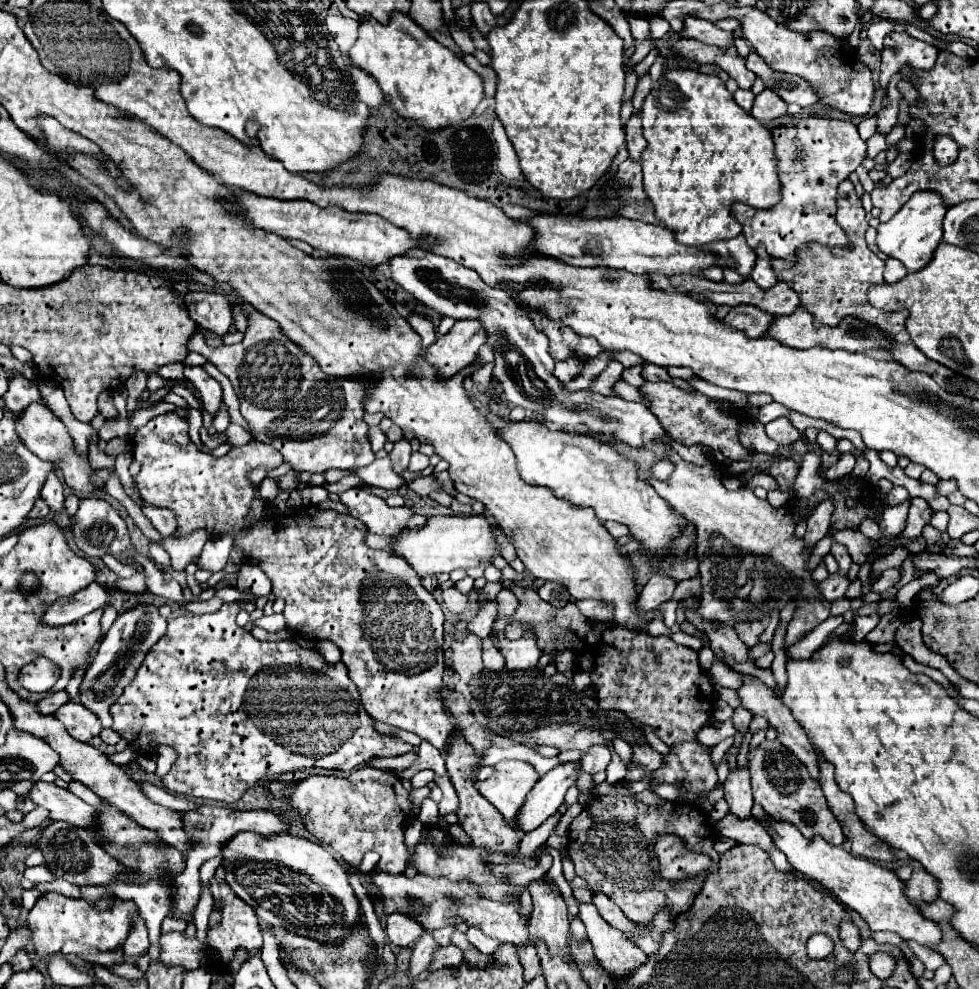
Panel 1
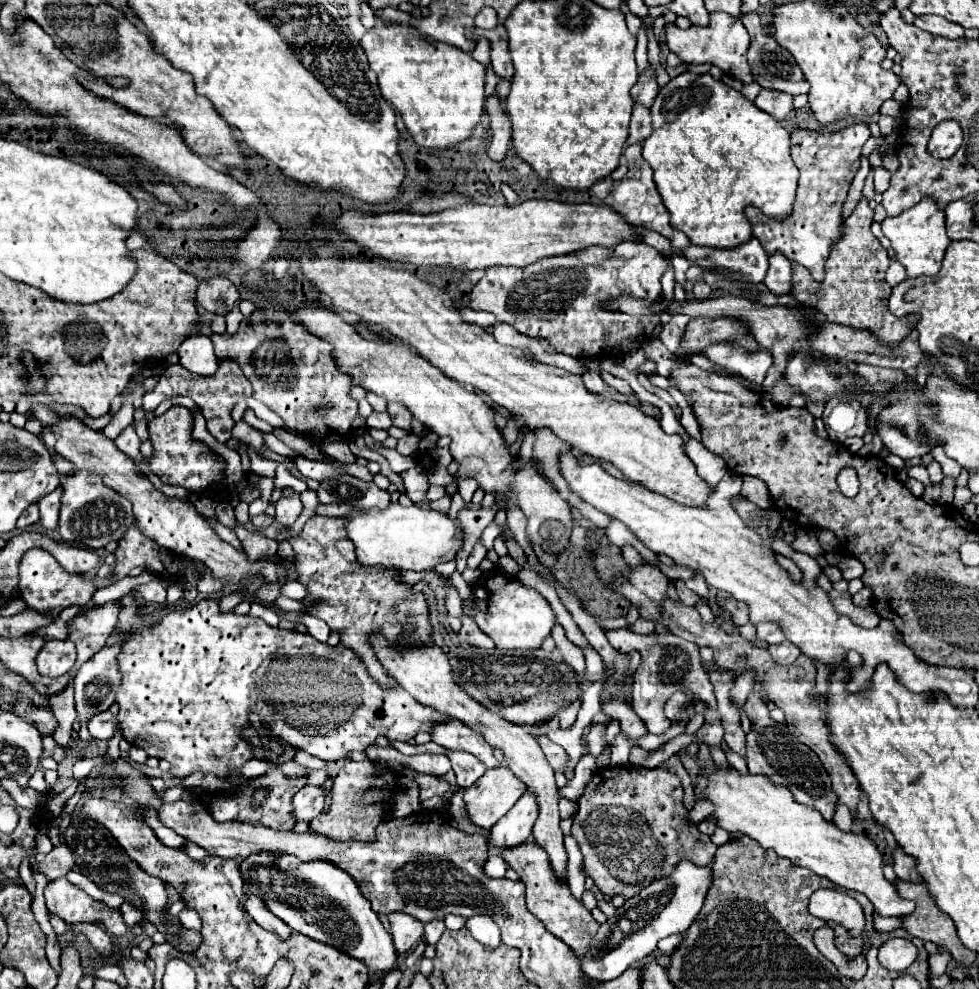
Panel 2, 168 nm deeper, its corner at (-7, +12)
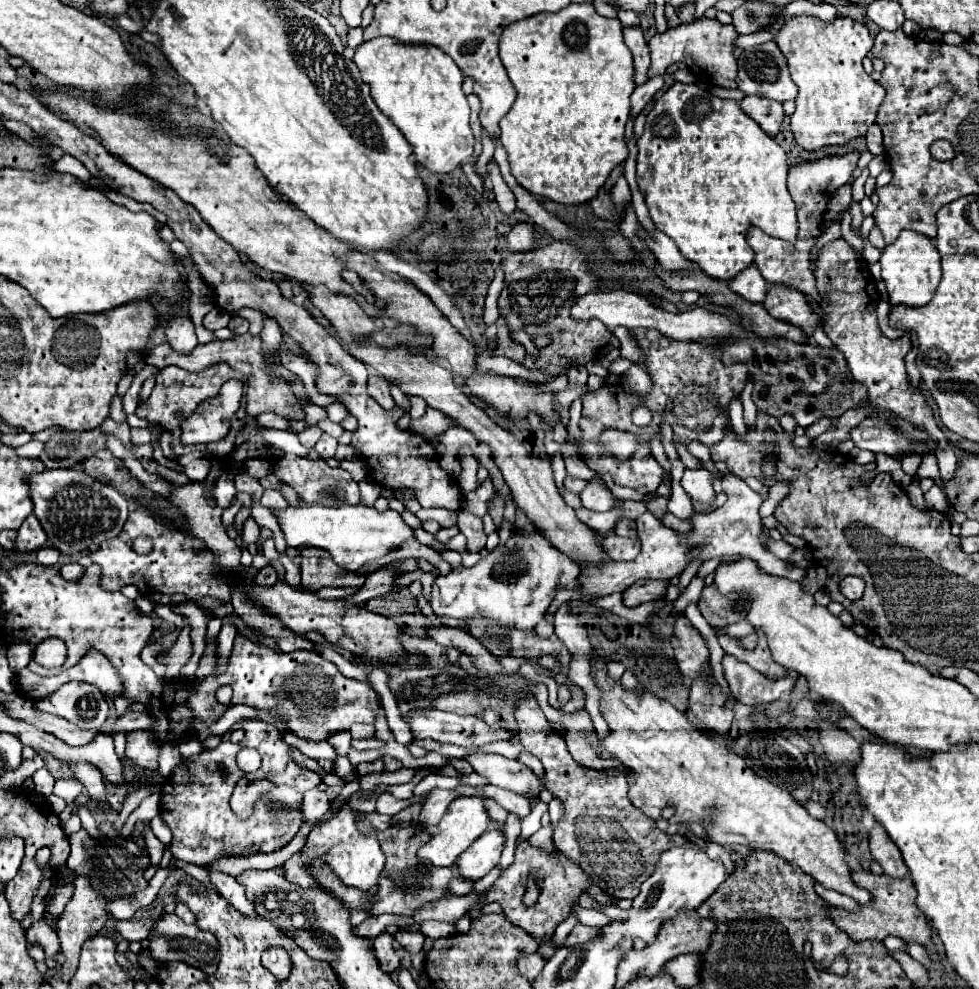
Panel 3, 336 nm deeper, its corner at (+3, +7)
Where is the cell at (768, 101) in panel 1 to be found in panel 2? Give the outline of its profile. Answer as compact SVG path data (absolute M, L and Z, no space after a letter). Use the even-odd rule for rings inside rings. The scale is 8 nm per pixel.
M761 90L759 96L755 98L755 104L771 114L775 120L783 120L791 110L793 110L793 96L785 94L785 92L777 92L777 90Z

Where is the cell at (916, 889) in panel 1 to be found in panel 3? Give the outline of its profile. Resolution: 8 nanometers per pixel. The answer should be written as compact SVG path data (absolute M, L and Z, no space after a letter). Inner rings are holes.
M875 823L875 827L869 833L869 847L871 847L873 859L877 859L881 863L885 875L889 875L889 877L905 877L907 875L907 865L901 857L899 847L891 841L887 831L879 823Z

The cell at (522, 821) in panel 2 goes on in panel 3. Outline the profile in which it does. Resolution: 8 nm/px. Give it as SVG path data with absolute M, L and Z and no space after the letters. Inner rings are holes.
M489 829L471 847L459 855L457 869L459 877L465 881L479 881L483 879L495 865L499 865L499 857L503 851L505 837L497 829Z

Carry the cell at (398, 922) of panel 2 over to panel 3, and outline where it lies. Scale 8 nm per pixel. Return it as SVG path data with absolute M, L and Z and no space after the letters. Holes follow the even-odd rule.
M381 933L379 937L375 937L371 941L373 945L373 951L375 951L375 959L379 961L379 967L385 971L385 973L393 973L401 967L401 961L393 949L393 937L389 933Z

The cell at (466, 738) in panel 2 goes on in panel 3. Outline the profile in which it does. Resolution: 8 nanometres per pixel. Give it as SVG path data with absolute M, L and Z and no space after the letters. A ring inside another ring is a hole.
M475 753L475 755L469 755L467 761L473 765L475 773L489 779L489 783L495 787L501 787L519 795L529 795L529 797L539 797L541 793L541 787L543 787L541 779L529 767L525 767L515 759Z

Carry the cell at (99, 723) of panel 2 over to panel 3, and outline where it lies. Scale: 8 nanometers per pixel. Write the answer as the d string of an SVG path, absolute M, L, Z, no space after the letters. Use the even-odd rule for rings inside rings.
M127 711L121 719L117 719L117 729L119 731L141 731L141 729L151 729L153 725L153 719L151 715L145 715L145 713L139 713L139 711Z

